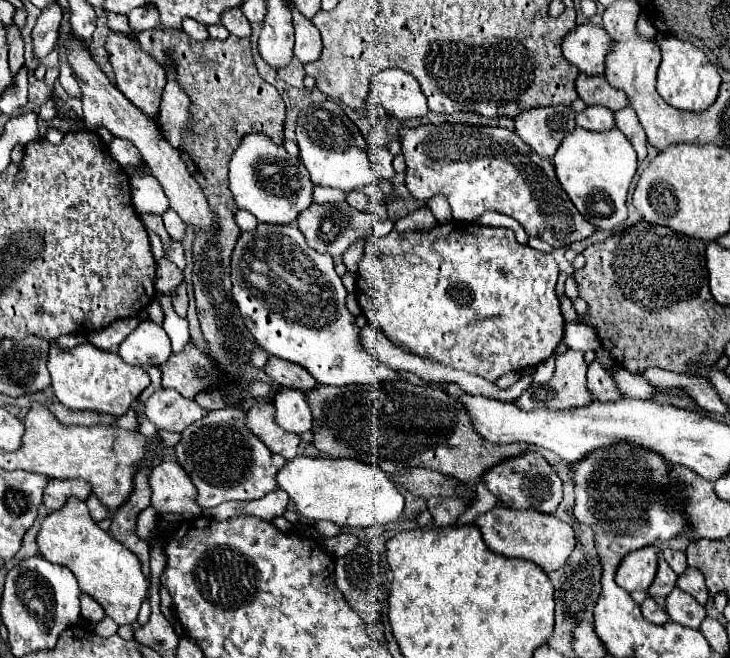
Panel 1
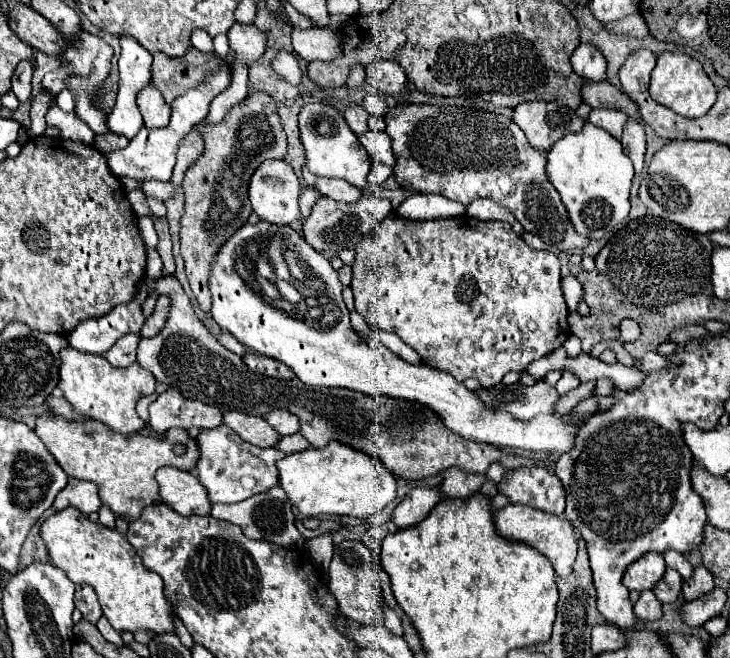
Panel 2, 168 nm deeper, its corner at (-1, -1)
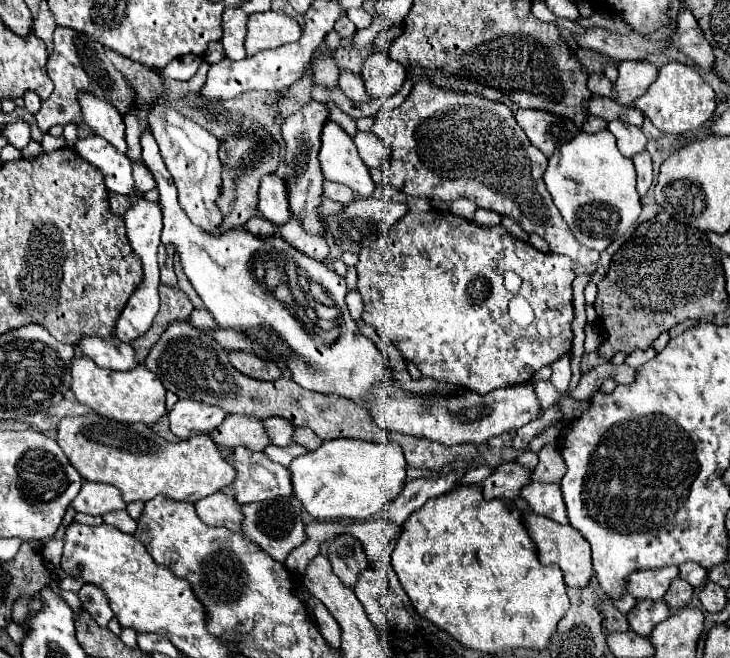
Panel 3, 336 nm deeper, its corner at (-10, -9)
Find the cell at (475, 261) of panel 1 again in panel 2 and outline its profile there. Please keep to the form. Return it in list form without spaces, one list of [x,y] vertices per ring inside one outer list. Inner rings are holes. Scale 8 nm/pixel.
[[[388,215],[378,229],[374,229],[372,233],[368,233],[366,237],[360,239],[360,243],[354,247],[356,251],[356,259],[352,263],[352,293],[354,293],[354,303],[356,303],[356,311],[374,327],[380,331],[392,331],[396,333],[406,345],[410,345],[420,359],[430,365],[436,367],[440,371],[450,373],[456,381],[466,381],[466,379],[476,379],[482,387],[490,387],[498,381],[502,381],[502,377],[508,371],[526,371],[528,365],[548,353],[552,353],[554,349],[562,347],[562,343],[570,337],[570,329],[568,329],[568,307],[564,303],[562,297],[562,289],[560,289],[560,261],[554,253],[550,251],[536,251],[530,249],[524,239],[520,235],[516,235],[510,227],[510,223],[506,221],[478,221],[472,217],[454,217],[454,219],[434,219],[434,221],[408,221],[396,215]]]

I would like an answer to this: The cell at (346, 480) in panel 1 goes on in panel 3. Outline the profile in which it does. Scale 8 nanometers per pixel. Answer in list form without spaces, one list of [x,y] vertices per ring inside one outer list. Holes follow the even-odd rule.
[[[331,439],[319,449],[291,461],[293,493],[315,519],[371,519],[403,489],[405,457],[397,443],[367,443],[359,439]]]

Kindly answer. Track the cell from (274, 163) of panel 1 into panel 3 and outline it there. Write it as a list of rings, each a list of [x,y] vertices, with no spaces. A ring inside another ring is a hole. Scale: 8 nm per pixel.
[[[267,175],[259,187],[259,211],[273,225],[281,227],[291,219],[287,203],[287,183],[279,175]]]

